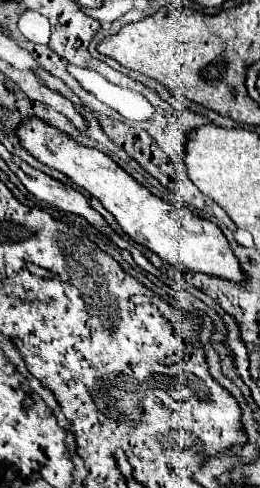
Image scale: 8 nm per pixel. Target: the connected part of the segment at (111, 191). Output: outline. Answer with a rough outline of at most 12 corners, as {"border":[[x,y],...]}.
{"border":[[28,117],[16,137],[178,269],[242,281],[218,225]]}

